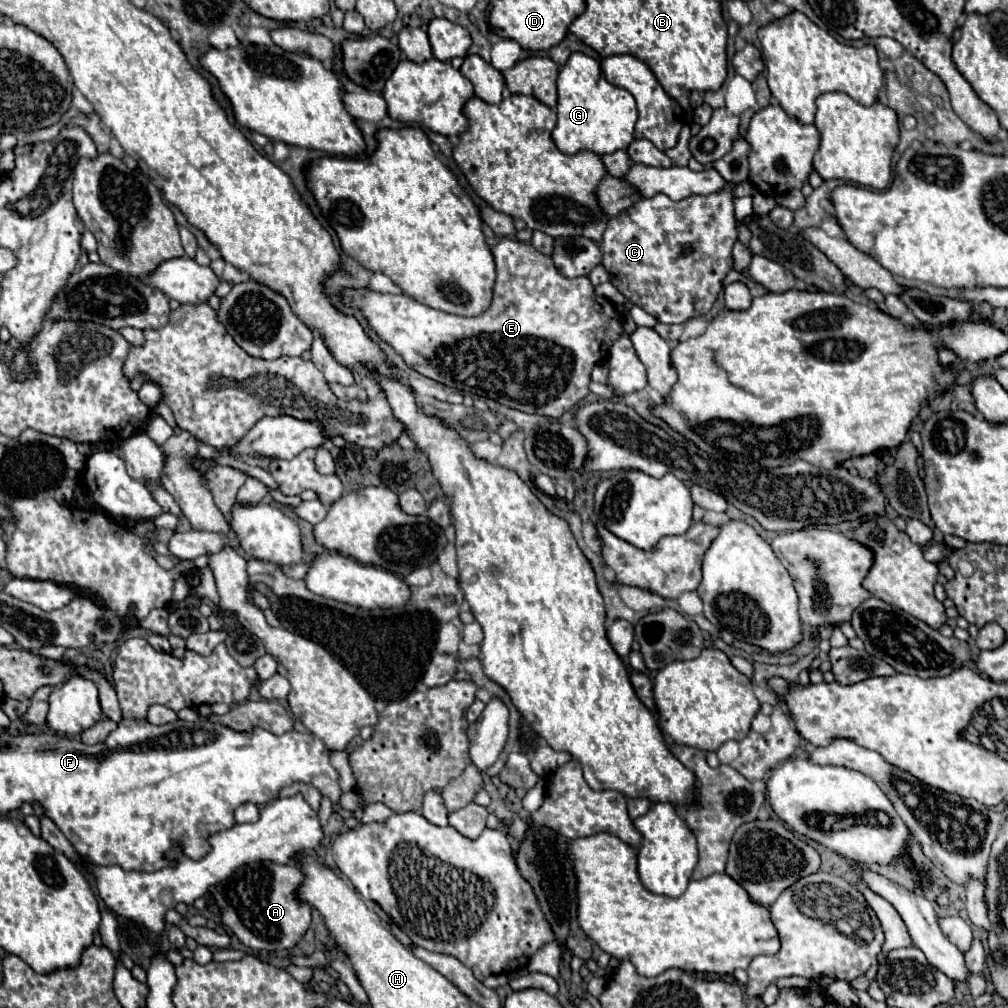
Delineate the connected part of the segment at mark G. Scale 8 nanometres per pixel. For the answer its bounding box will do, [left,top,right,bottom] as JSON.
[552,53,638,155]

